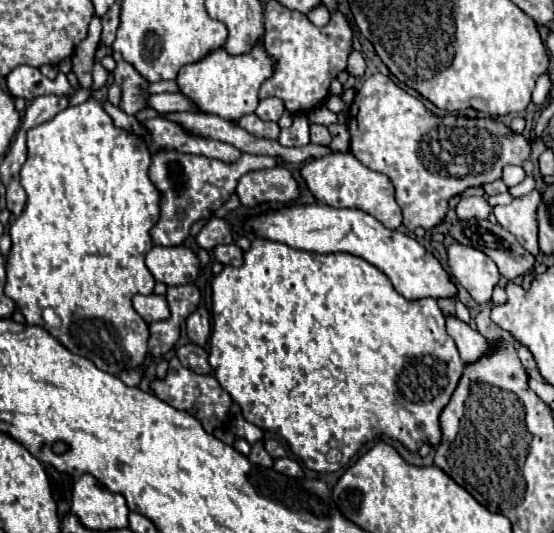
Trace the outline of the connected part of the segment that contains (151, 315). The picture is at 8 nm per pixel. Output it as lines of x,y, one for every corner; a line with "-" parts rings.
136,295
132,299
136,313
146,321
146,323
156,323
156,321
166,321
170,317
170,309
166,303
166,297
162,295

